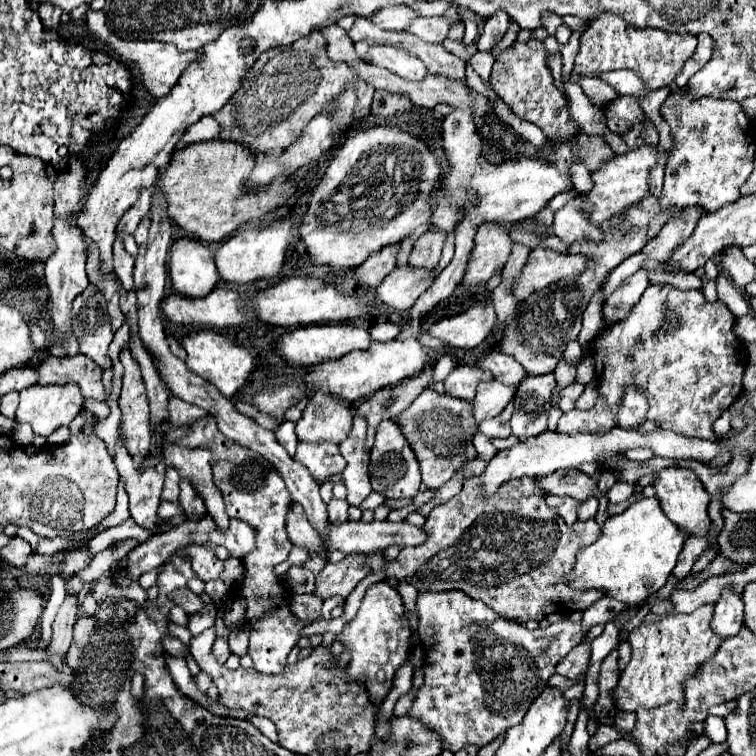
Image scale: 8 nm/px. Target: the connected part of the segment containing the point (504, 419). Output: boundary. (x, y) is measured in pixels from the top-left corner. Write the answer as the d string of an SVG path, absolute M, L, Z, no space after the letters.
M512 400L496 419L486 419L486 423L480 423L480 433L484 433L490 439L504 439L512 435L510 417L513 415L514 408L514 400Z

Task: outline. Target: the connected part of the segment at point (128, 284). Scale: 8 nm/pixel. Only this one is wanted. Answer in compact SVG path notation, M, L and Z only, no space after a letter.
M120 239L114 241L114 271L116 271L116 275L120 277L120 281L122 281L122 285L126 289L134 287L134 281L132 281L134 257L130 253L126 253L126 249L124 249Z

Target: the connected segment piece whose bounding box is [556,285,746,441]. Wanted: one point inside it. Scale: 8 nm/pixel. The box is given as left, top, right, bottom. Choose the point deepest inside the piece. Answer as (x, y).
(678, 349)

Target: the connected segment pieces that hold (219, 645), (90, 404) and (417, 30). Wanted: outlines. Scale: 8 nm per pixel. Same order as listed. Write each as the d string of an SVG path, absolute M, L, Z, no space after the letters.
M216 639L216 641L214 641L214 647L212 647L212 655L216 657L218 663L226 663L226 659L230 657L228 641L226 641L226 639Z
M86 399L83 406L88 412L96 415L100 420L104 420L110 414L110 409L106 402L100 402L94 399Z
M420 17L420 19L414 19L404 31L416 35L418 39L426 41L426 43L438 43L442 45L446 35L448 35L448 27L450 27L450 19L444 19L444 17Z

